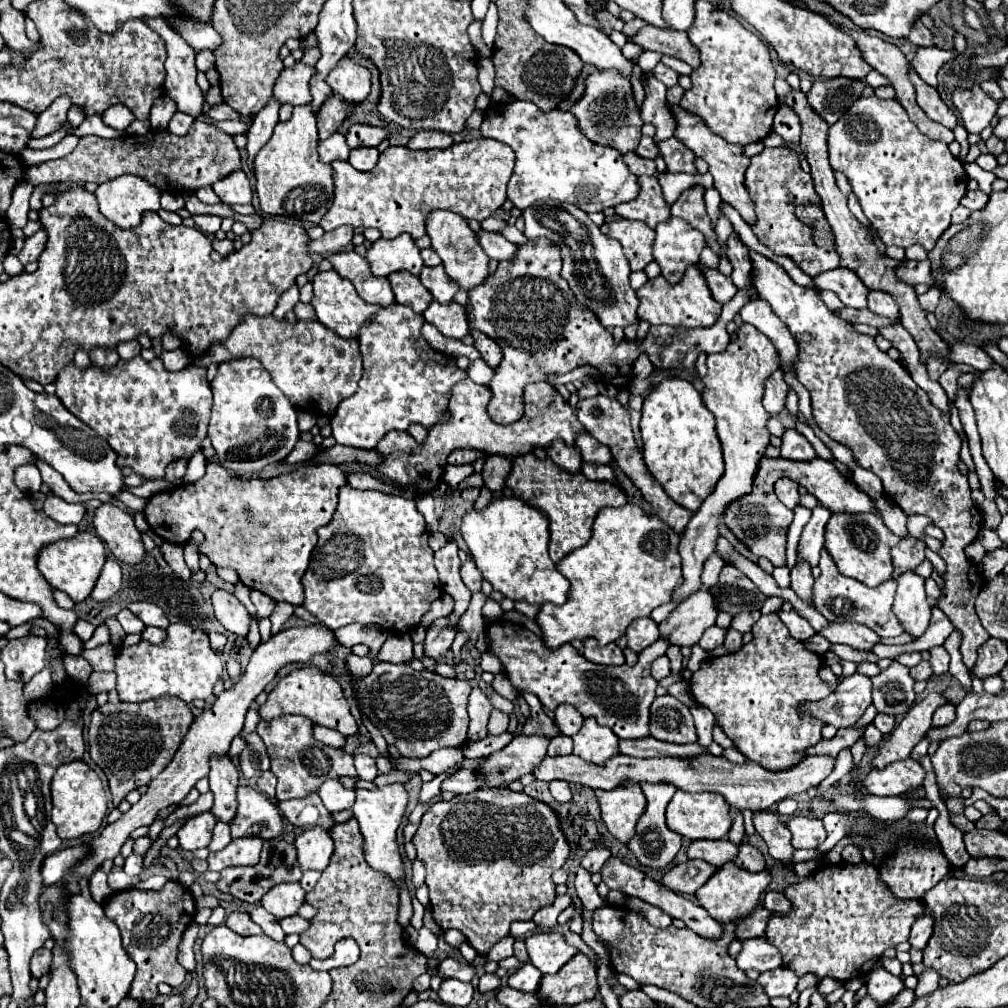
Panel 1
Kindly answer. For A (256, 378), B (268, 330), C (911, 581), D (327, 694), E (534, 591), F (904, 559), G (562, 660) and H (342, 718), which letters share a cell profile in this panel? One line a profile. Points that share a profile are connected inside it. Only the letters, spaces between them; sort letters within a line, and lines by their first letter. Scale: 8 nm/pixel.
A
B
C
D H
E
F
G

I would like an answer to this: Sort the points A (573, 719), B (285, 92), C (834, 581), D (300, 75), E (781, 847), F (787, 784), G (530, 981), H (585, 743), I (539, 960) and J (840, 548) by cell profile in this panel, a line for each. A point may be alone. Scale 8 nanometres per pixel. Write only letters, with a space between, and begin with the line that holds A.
A
B D
C
E
F
G
H
I
J

